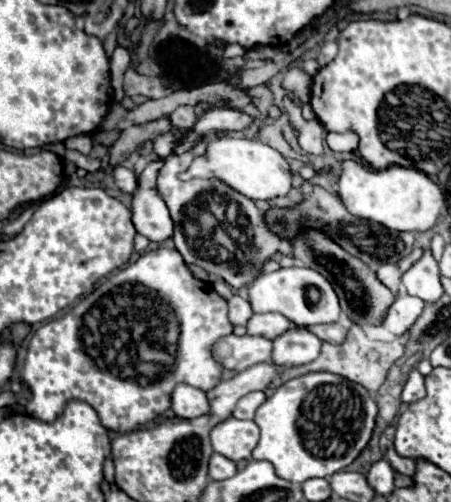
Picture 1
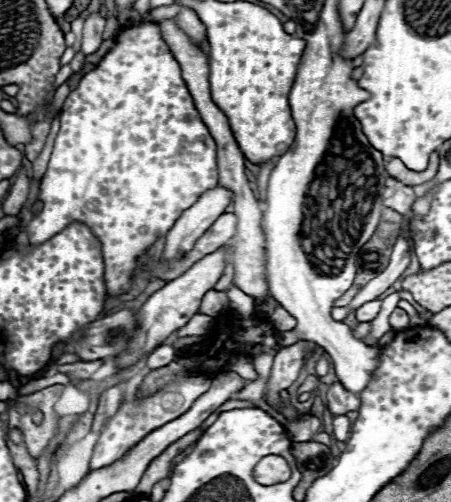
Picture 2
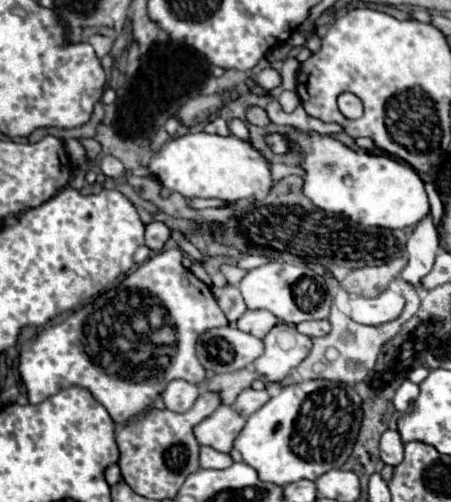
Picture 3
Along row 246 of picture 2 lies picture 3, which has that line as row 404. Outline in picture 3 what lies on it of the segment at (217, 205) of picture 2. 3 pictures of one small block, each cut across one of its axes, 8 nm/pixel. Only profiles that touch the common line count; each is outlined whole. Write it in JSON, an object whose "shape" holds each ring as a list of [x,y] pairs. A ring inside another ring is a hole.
{"shape":[[[172,380],[164,390],[162,390],[162,400],[168,410],[188,410],[192,402],[196,402],[200,390],[198,386],[186,382],[186,380]]]}

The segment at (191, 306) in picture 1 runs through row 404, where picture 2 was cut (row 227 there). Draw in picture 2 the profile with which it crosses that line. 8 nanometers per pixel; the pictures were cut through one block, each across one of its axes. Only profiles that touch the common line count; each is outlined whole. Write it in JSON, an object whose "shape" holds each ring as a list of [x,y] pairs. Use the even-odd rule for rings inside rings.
{"shape":[[[138,20],[132,26],[124,28],[116,36],[116,46],[98,62],[98,66],[92,72],[84,74],[84,78],[80,80],[78,88],[74,92],[70,92],[70,96],[66,98],[66,102],[62,106],[62,112],[60,112],[60,132],[58,132],[56,142],[54,142],[52,158],[50,158],[48,170],[42,176],[42,182],[40,182],[38,200],[42,202],[42,210],[30,220],[26,232],[28,232],[30,242],[36,246],[36,244],[46,242],[48,238],[58,234],[60,230],[64,230],[72,222],[88,224],[90,230],[102,242],[102,254],[104,254],[104,264],[106,264],[106,272],[104,272],[106,290],[108,290],[110,296],[114,296],[114,294],[120,294],[124,290],[130,290],[132,274],[138,268],[138,260],[136,258],[140,258],[160,236],[164,236],[174,226],[176,218],[180,218],[180,214],[188,206],[192,206],[192,202],[196,202],[196,198],[200,198],[200,194],[204,194],[204,190],[210,190],[212,186],[218,186],[214,138],[210,136],[208,128],[204,126],[204,122],[202,122],[202,118],[200,118],[200,114],[198,114],[198,110],[196,110],[196,106],[192,102],[192,96],[190,96],[190,92],[186,88],[186,82],[180,76],[180,66],[178,66],[174,54],[170,52],[168,44],[164,42],[164,38],[160,34],[160,28],[156,24],[152,24],[152,22]]]}

